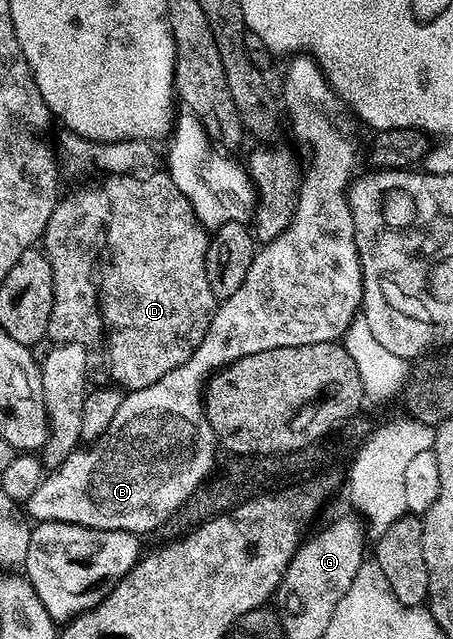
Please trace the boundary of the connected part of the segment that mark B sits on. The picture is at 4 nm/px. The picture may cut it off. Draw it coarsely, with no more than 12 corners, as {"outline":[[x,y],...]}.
{"outline":[[202,346],[43,476],[35,522],[144,535],[207,480]]}

